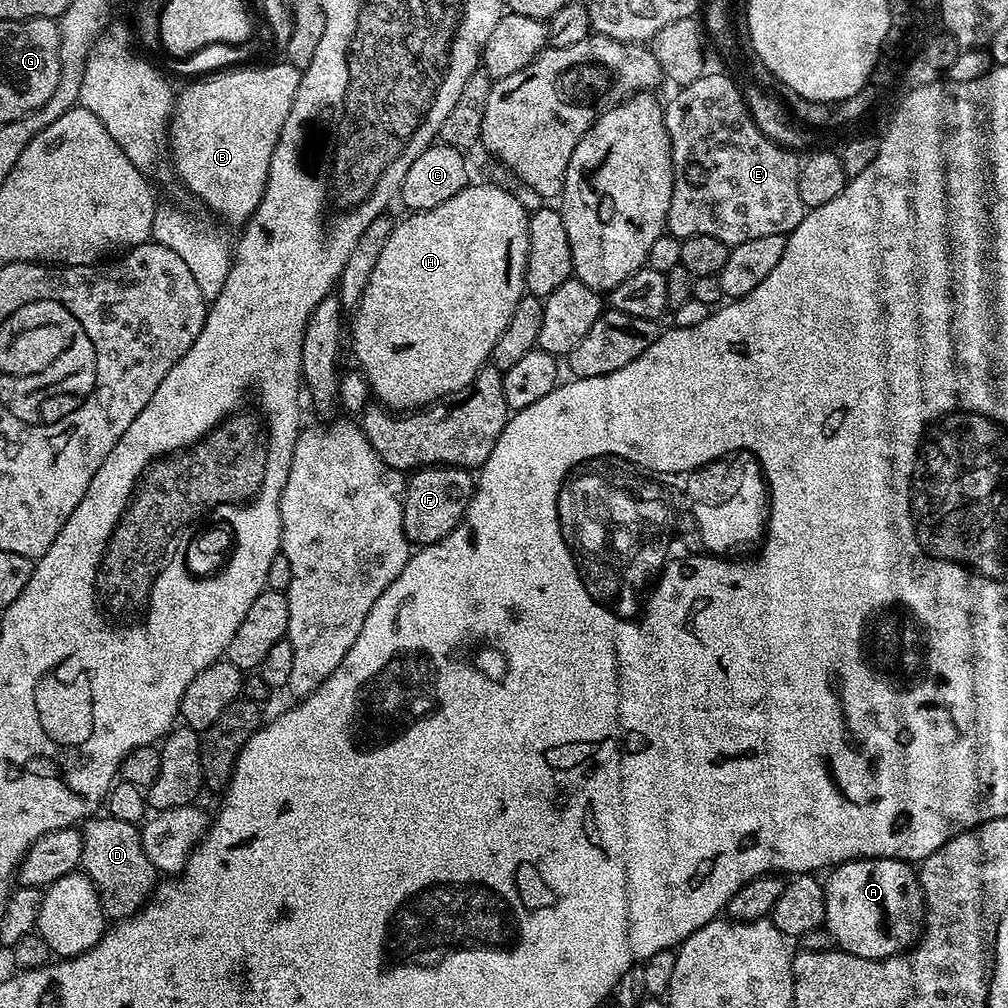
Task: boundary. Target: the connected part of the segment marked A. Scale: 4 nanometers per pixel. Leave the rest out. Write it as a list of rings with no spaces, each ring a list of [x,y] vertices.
[[[848,860],[837,864],[827,873],[828,880],[823,881],[826,914],[823,927],[832,938],[832,943],[839,951],[849,952],[858,958],[885,960],[898,956],[915,945],[922,935],[920,923],[926,920],[926,905],[920,889],[917,869],[907,860]]]

